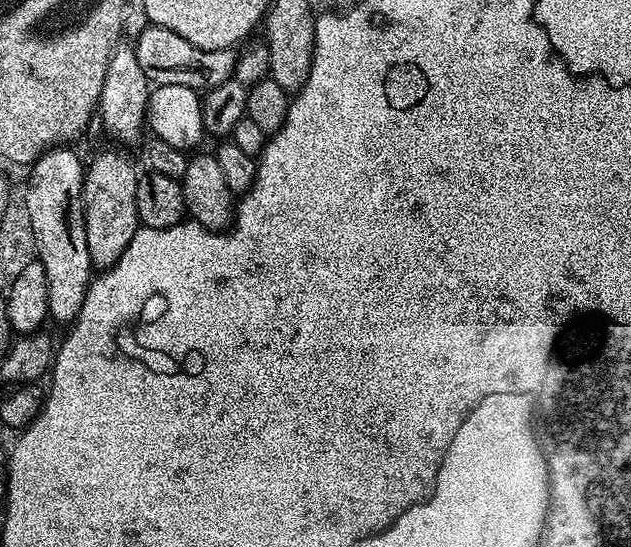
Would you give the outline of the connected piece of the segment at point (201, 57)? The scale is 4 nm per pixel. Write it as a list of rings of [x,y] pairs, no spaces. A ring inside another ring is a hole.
[[[148,24],[144,31],[134,39],[133,45],[142,71],[145,72],[148,81],[155,86],[181,84],[185,88],[206,92],[225,84],[233,78],[235,73],[237,54],[234,49],[197,48],[197,44],[189,44],[185,36],[177,36],[177,32],[164,26]]]

